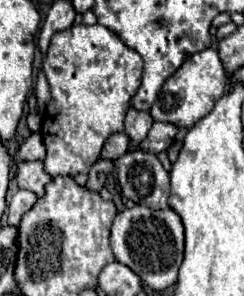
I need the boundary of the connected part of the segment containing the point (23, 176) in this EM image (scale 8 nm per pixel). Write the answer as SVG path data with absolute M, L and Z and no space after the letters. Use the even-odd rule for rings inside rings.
M23 160L17 170L17 184L19 188L31 190L37 196L45 194L45 184L51 182L51 176L45 172L41 160Z

